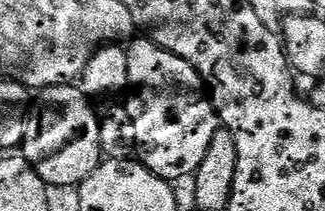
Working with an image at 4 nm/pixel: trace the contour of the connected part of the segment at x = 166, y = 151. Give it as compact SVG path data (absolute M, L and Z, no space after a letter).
M139 36L132 46L126 47L126 52L129 60L129 80L127 81L129 93L126 95L128 98L125 98L125 105L133 120L138 161L148 166L158 178L190 179L201 164L201 160L205 160L205 152L209 152L209 143L221 128L214 101L209 97L203 85L203 79L189 63L181 60L181 56L161 48L146 36Z

